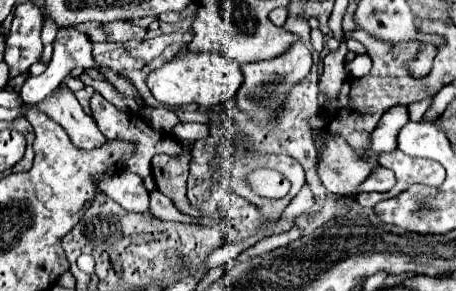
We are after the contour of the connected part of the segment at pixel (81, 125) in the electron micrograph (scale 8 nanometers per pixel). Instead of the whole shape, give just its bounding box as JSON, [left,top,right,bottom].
[37,86,107,150]

